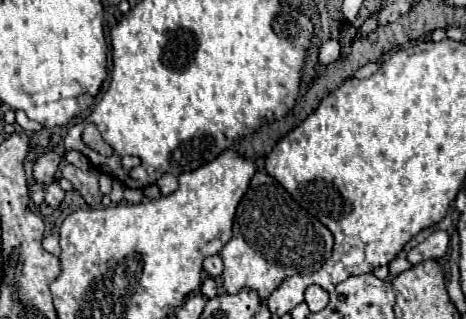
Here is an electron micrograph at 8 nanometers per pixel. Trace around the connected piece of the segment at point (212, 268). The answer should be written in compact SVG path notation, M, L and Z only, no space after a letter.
M217 254L217 256L209 256L209 258L203 262L203 270L205 270L209 276L213 276L213 278L221 276L221 274L223 274L223 260L221 260L221 256L219 256L219 254Z

